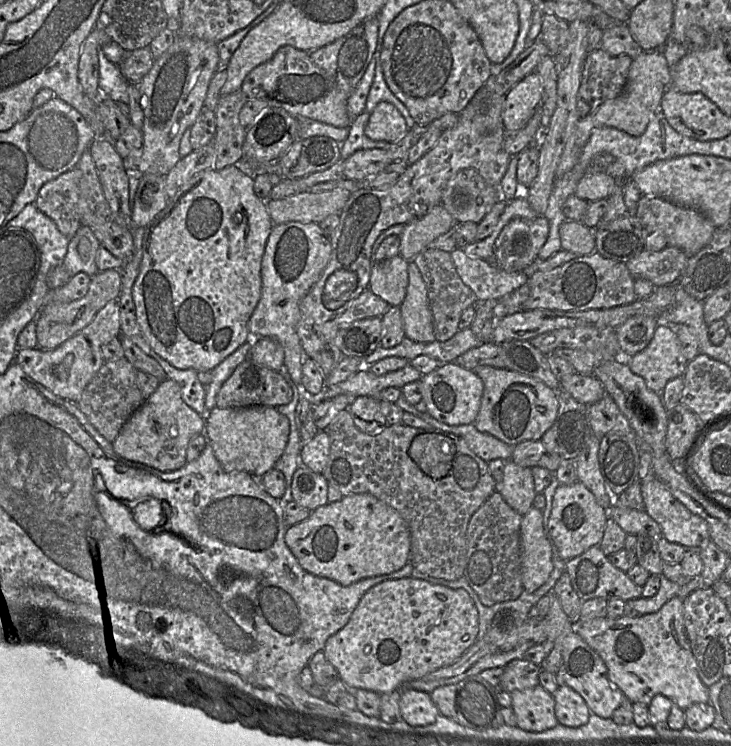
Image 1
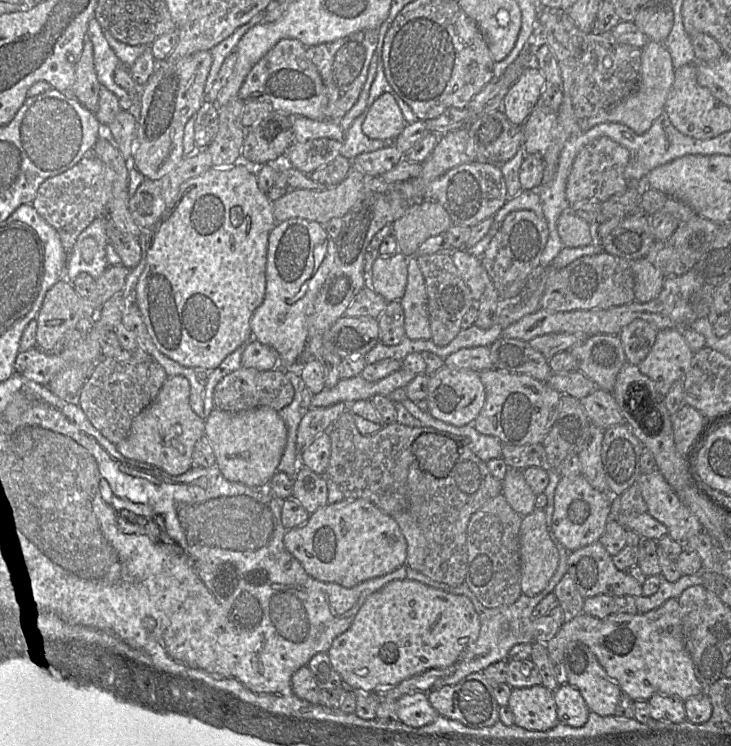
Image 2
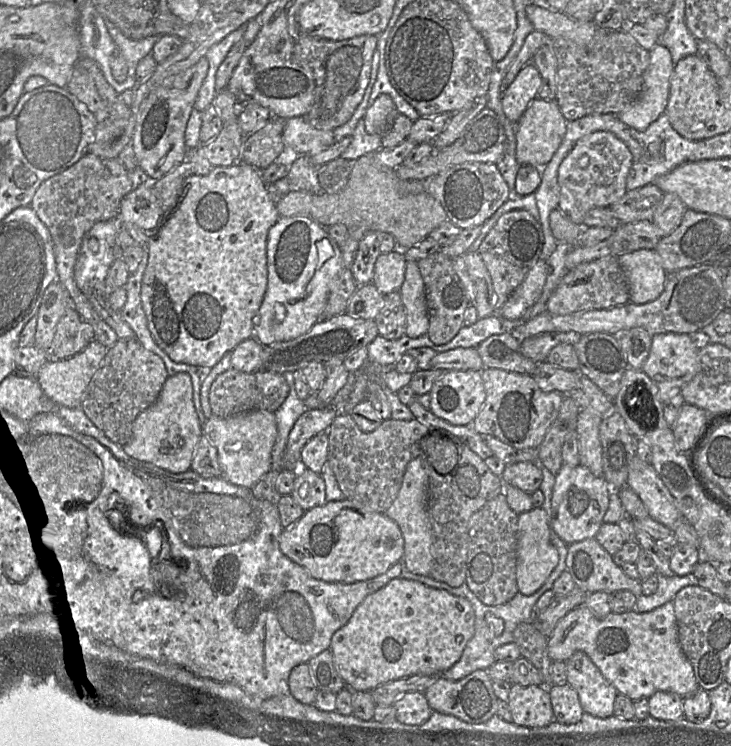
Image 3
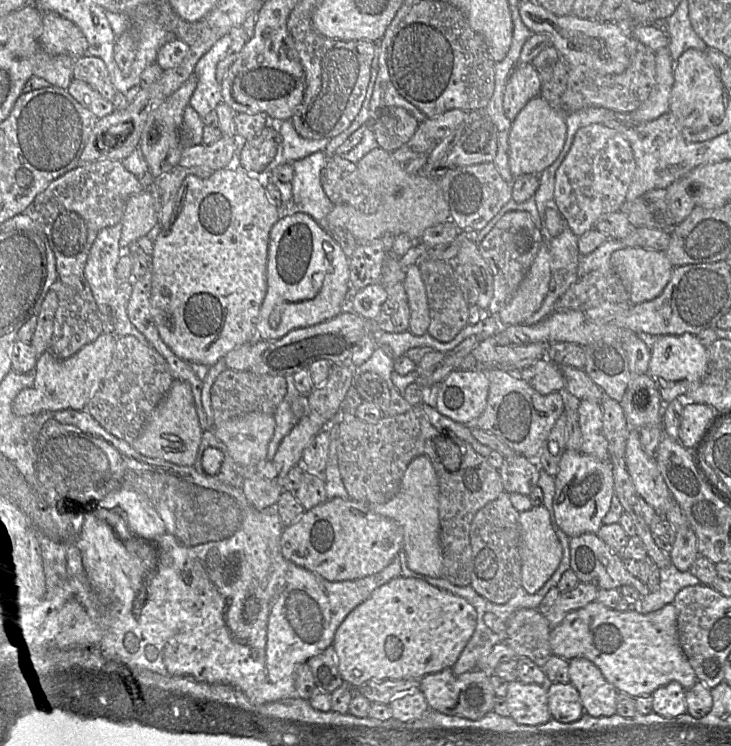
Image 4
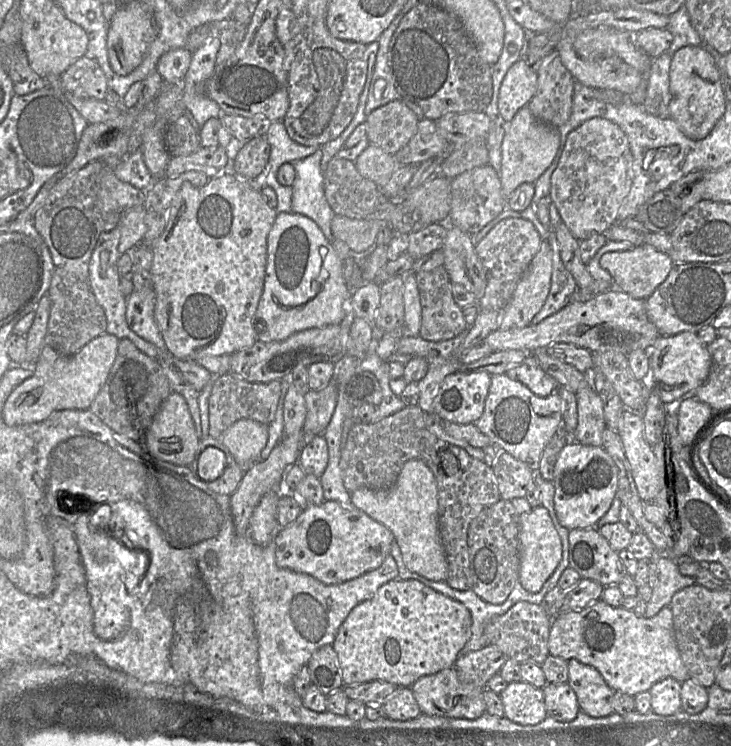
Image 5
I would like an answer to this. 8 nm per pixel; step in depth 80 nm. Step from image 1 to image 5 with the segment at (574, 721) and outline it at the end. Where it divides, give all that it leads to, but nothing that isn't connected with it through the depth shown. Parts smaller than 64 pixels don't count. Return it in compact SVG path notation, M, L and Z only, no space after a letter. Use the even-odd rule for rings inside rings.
M546 683L542 689L547 717L561 722L570 722L577 716L580 707L576 693L568 683Z

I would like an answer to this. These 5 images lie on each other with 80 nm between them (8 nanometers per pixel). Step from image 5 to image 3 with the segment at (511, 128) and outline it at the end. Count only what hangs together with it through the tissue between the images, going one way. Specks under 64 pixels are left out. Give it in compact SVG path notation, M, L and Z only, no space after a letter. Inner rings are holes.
M534 98L525 112L515 124L516 160L521 165L532 165L542 168L546 165L559 145L566 132L567 121L562 115L556 101Z

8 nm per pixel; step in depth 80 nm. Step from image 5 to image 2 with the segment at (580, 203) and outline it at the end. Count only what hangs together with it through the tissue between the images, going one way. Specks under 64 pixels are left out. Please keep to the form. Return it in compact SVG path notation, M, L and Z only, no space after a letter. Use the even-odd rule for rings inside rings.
M600 137L584 146L576 155L566 183L566 200L569 207L581 200L599 203L621 194L627 189L624 170L629 161L629 151L610 138Z

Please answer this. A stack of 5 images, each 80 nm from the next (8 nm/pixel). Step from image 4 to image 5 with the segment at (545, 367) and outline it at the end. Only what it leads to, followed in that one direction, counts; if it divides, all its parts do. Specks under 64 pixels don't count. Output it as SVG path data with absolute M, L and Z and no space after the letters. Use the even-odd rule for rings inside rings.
M534 356L509 368L505 374L512 380L521 382L538 396L548 396L559 386L556 380L541 368Z

